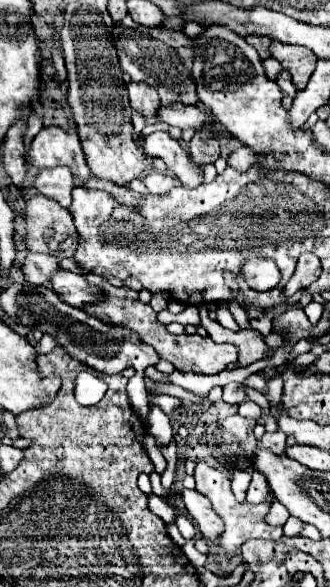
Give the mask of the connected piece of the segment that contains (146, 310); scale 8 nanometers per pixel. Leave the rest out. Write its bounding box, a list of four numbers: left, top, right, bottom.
[85,297,239,375]

